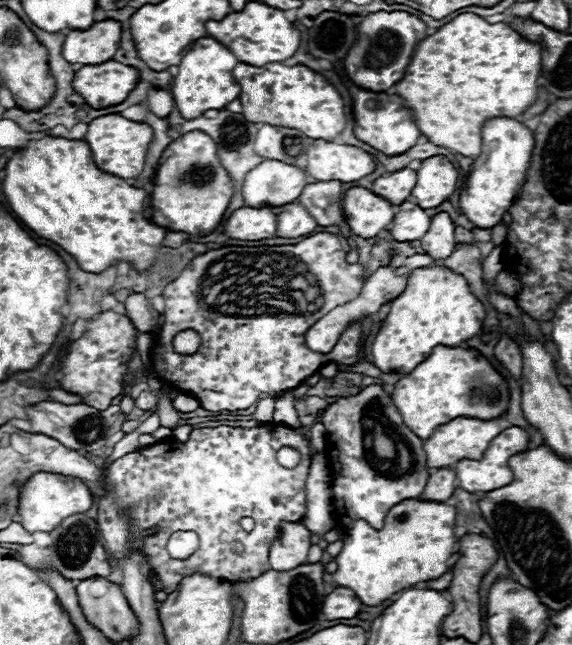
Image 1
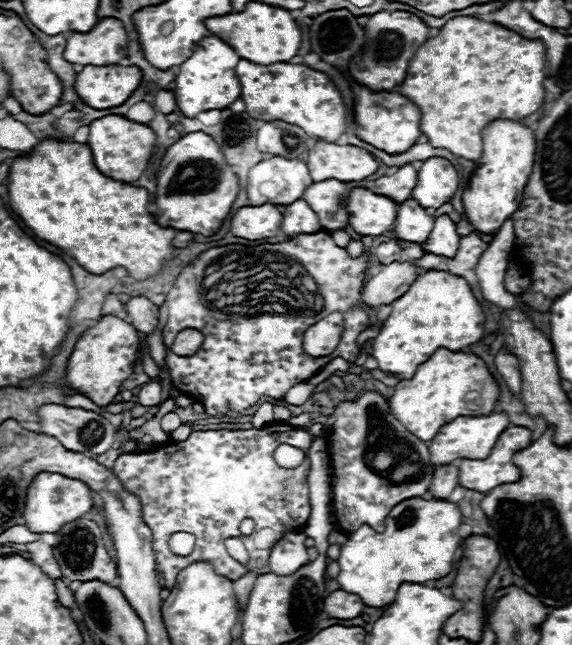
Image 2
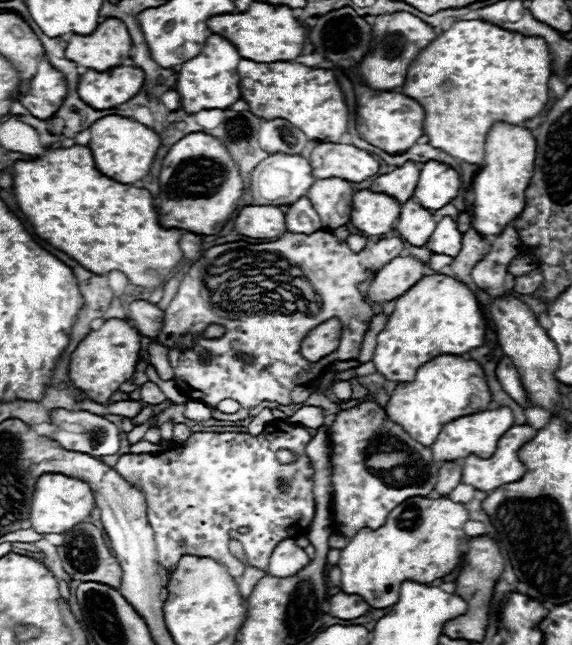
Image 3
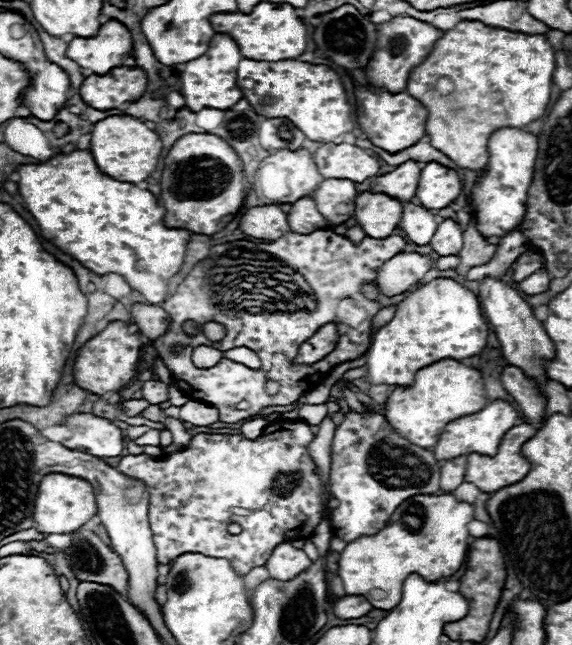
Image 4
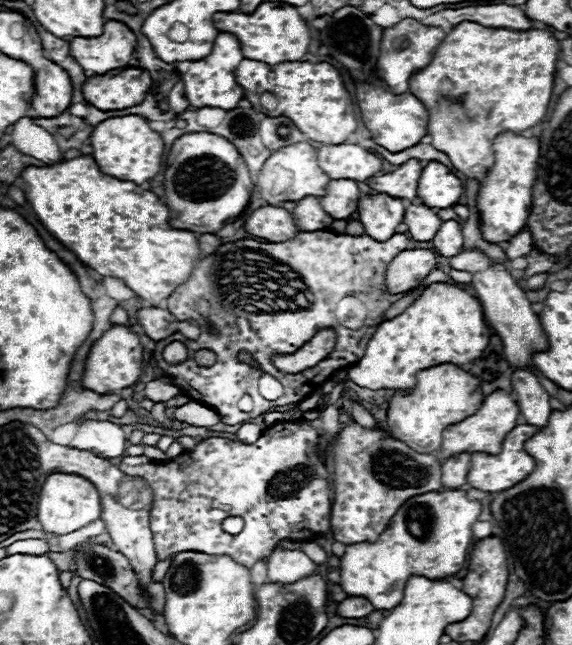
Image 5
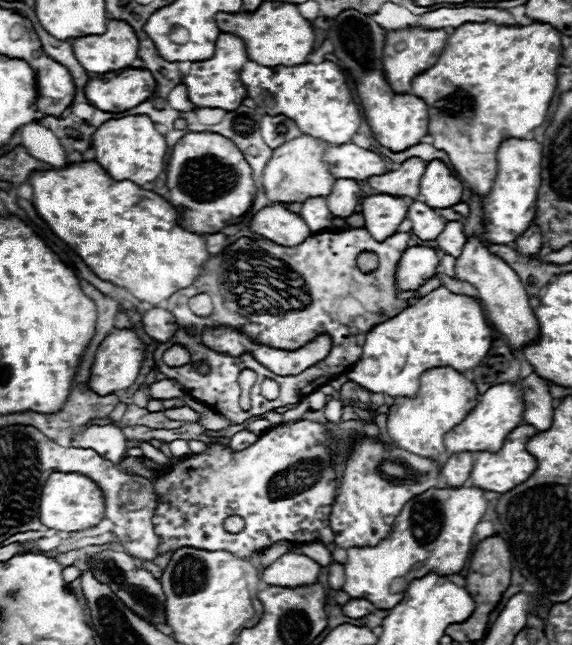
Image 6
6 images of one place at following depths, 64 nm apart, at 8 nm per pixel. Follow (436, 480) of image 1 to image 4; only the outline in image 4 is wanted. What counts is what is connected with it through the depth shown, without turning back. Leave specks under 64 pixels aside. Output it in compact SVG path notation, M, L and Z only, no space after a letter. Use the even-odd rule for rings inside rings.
M466 456L446 460L446 464L440 470L440 488L444 492L452 492L464 482L464 476L466 476Z

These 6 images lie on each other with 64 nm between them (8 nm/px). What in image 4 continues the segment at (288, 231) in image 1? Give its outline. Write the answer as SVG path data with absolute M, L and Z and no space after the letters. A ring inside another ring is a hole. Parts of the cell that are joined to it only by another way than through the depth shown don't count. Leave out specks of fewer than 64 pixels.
M300 198L292 204L292 210L288 212L288 224L292 232L298 234L310 234L314 230L324 230L330 226L328 220L318 212L312 198Z

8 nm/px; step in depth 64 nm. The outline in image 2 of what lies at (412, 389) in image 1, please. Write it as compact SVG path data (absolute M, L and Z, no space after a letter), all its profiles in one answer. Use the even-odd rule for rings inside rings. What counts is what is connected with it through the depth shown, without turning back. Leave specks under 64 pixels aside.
M440 348L440 352L432 354L432 360L426 360L424 364L420 364L420 368L410 380L400 380L396 384L396 390L388 404L390 404L392 416L396 416L396 420L400 420L404 428L408 428L408 432L412 432L422 442L430 442L444 424L452 422L458 416L482 416L482 414L494 412L496 400L498 400L498 386L494 378L490 376L482 358L474 354L448 352L446 348Z

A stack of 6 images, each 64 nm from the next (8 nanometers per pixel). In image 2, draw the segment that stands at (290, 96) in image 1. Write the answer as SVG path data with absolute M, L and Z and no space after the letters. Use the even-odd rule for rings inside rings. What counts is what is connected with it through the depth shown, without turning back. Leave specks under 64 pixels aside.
M240 60L236 76L242 86L242 100L246 112L256 120L284 120L300 126L310 138L336 142L346 130L346 106L344 100L324 72L312 70L302 64L270 64L260 66L248 60Z

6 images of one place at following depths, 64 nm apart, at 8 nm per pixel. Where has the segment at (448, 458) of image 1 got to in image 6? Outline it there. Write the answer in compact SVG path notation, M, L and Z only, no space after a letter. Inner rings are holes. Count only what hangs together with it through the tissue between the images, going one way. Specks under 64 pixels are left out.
M502 382L488 388L484 394L480 394L476 408L444 436L446 452L498 452L506 436L522 422L524 410L524 392L514 382Z

